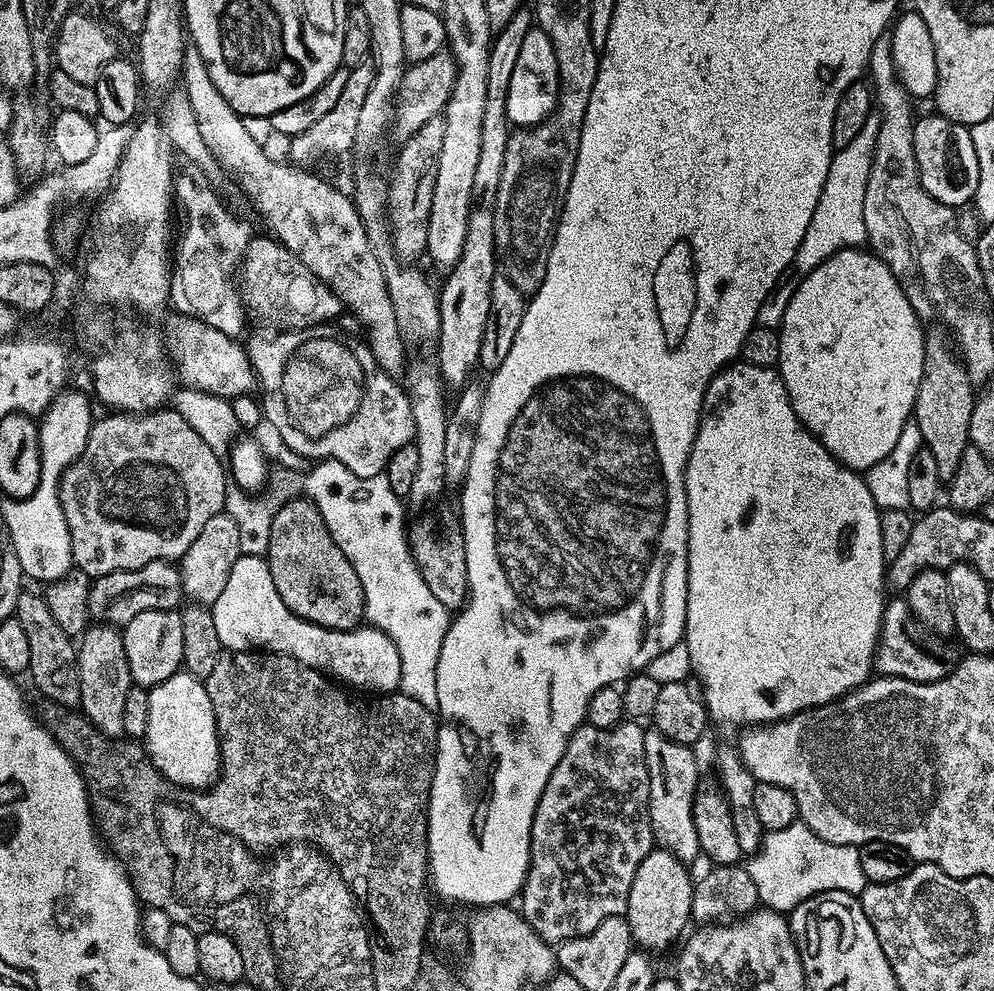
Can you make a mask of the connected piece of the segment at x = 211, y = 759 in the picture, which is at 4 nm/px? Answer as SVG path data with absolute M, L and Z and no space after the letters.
M183 670L175 672L170 678L166 678L166 682L157 684L155 688L150 691L150 722L146 725L146 734L142 737L144 751L148 753L148 758L151 760L153 766L158 772L163 774L165 780L169 780L172 784L180 784L184 788L193 790L204 790L216 783L221 771L222 765L220 763L220 732L216 728L216 719L214 718L214 710L210 702L210 694L206 687L205 681L199 680L197 676L191 676L188 672Z

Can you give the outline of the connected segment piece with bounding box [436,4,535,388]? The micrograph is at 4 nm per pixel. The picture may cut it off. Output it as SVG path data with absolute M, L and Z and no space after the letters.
M521 4L510 18L505 19L501 25L502 30L497 31L488 55L487 62L487 84L486 84L486 105L485 113L482 114L482 137L481 153L478 154L477 169L474 170L474 190L473 199L479 204L473 209L473 214L468 220L466 242L463 243L462 254L459 256L455 266L449 269L447 280L440 286L438 295L439 302L439 338L436 343L438 358L436 365L440 369L441 379L445 385L453 388L463 387L469 379L469 372L479 363L481 342L483 331L486 328L486 319L490 310L490 290L492 289L493 278L498 274L498 257L496 255L496 241L493 238L493 216L489 207L496 200L498 182L501 180L502 163L505 161L505 147L508 144L510 135L510 123L506 117L506 102L510 76L514 71L518 52L522 46L524 36L534 26L535 13L533 7L528 4Z

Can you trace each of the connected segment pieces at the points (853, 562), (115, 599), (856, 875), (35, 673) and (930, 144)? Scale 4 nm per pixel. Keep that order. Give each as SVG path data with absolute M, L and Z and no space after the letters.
M733 362L713 376L704 394L704 413L696 427L694 446L686 462L684 485L688 507L688 601L683 642L689 647L692 672L695 679L700 679L699 687L711 723L755 726L761 722L783 720L806 708L830 704L845 692L868 683L874 672L876 643L880 640L880 623L886 603L886 561L880 525L882 510L874 502L874 494L870 494L867 479L830 455L820 439L800 421L798 414L794 414L786 386L780 381L775 367Z
M155 560L141 568L111 572L92 580L88 615L93 621L123 626L146 610L176 610L185 599L180 569L167 560Z
M803 822L768 832L751 856L752 861L747 861L746 867L757 887L759 899L767 907L782 914L788 914L795 904L800 904L803 900L811 901L819 897L820 893L835 888L859 894L863 892L866 883L857 845L832 844L823 840Z
M21 591L14 616L22 622L22 630L26 630L26 639L30 642L27 675L32 676L37 690L44 695L43 699L54 704L65 704L67 708L76 708L80 703L80 683L76 665L78 648L73 637L64 633L62 626L58 626L54 614L50 614L50 606L39 591Z
M931 114L915 121L914 158L918 162L920 184L938 202L953 210L963 204L971 205L978 190L978 154L974 150L974 138L969 125L948 120L945 116Z

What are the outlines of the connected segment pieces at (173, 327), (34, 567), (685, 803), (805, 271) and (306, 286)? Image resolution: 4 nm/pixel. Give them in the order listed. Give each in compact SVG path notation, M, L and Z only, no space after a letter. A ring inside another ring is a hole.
M173 315L173 320L166 324L166 352L174 365L177 377L184 379L183 383L190 388L196 388L199 392L206 392L214 396L231 398L251 393L257 387L258 381L255 372L252 371L252 362L248 358L245 345L227 336L227 331L211 324L203 324L201 320L195 320L189 316Z
M59 391L46 411L46 478L38 482L32 496L24 500L5 503L2 522L8 528L14 542L14 554L18 554L20 571L32 580L51 582L61 580L73 571L72 539L66 526L66 514L60 501L62 474L86 450L88 435L94 423L92 408L80 392Z
M655 726L645 731L646 766L650 770L650 802L648 813L652 834L657 845L672 851L679 860L691 862L701 855L698 830L694 826L694 802L701 787L700 768L687 744L671 740ZM700 784L700 785L699 785Z
M879 115L866 118L866 126L862 126L862 131L845 148L839 149L833 155L830 170L826 174L826 186L822 186L822 194L814 210L814 218L810 218L810 226L806 226L806 238L802 238L794 258L788 263L786 270L780 273L770 294L766 294L756 315L759 327L779 329L786 314L786 306L790 306L790 298L794 298L797 286L835 252L863 245L867 241L864 203L879 126Z
M253 235L251 242L246 246L243 258L240 259L238 291L240 302L245 309L268 324L277 324L275 327L280 330L299 330L319 325L324 321L335 321L332 319L342 312L342 303L329 284L321 284L320 279L285 244L281 244L271 235L263 235Z

